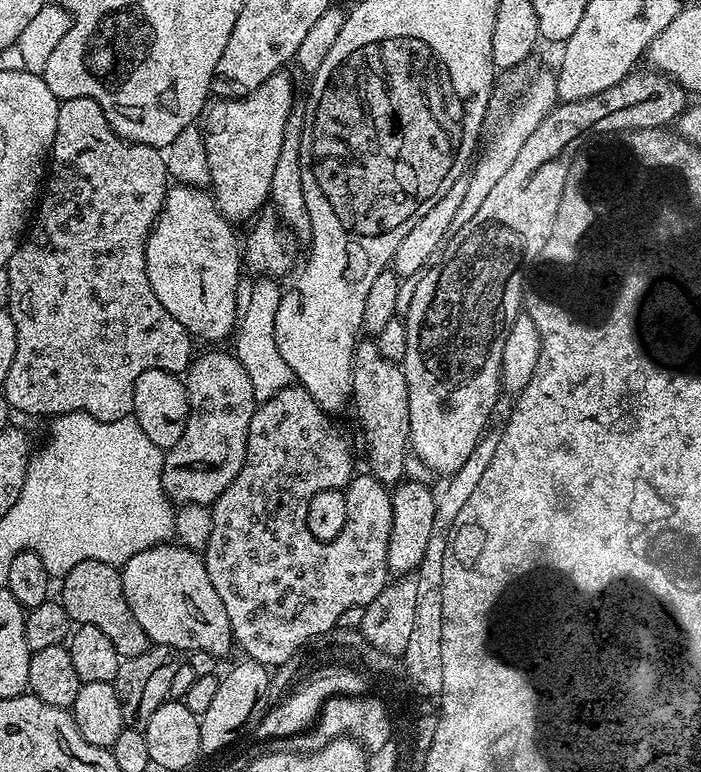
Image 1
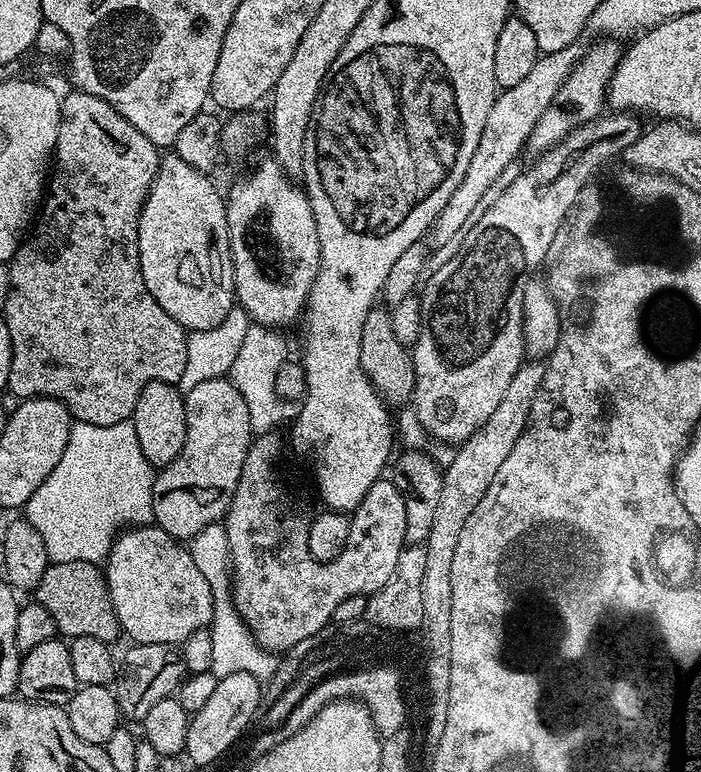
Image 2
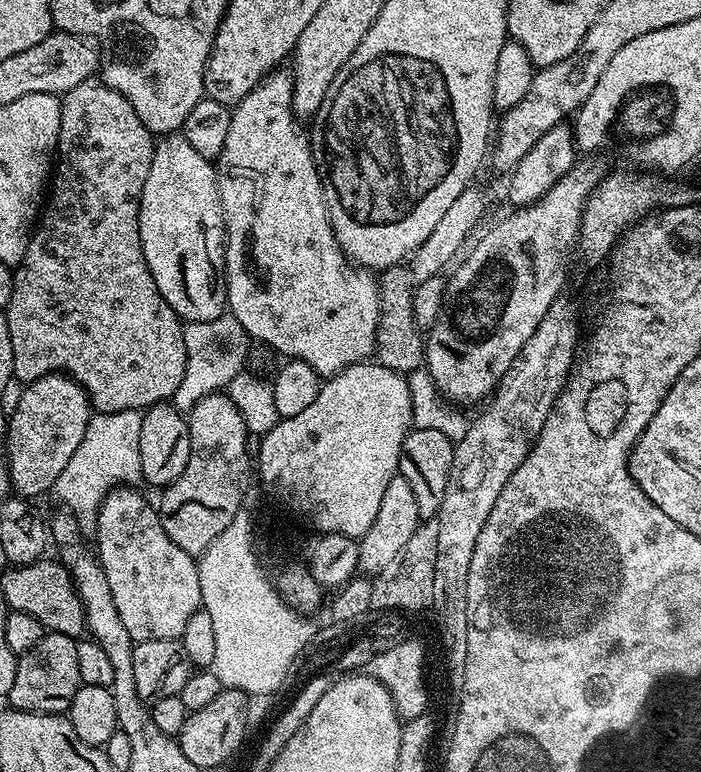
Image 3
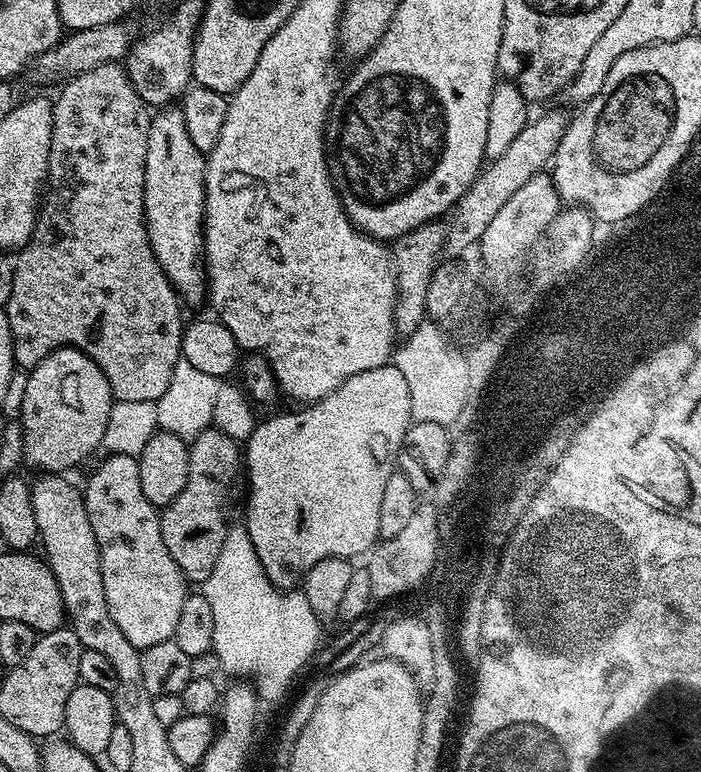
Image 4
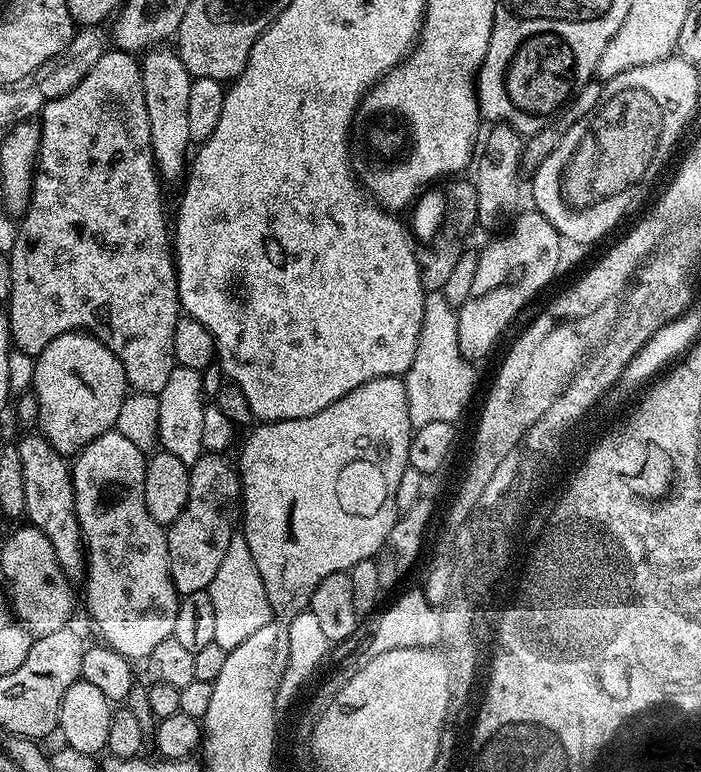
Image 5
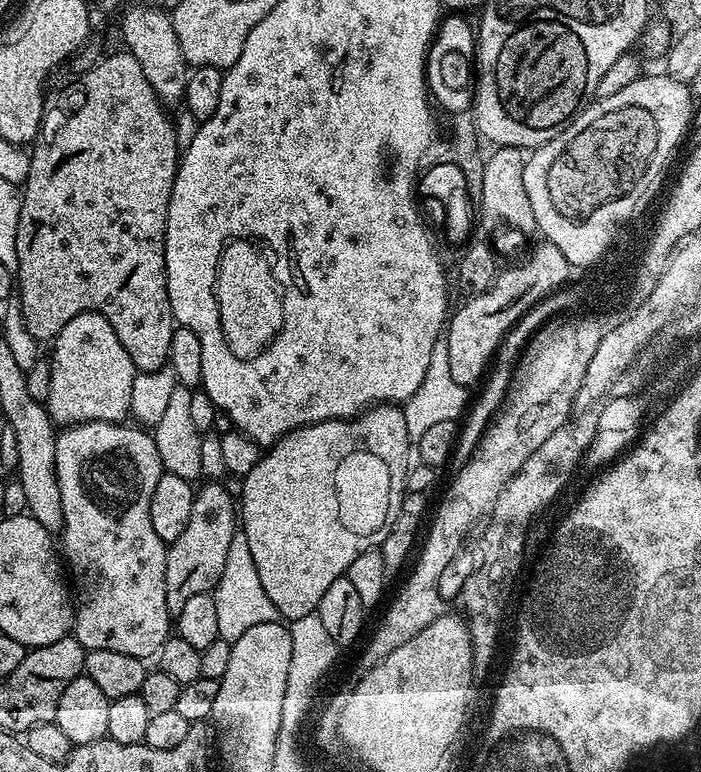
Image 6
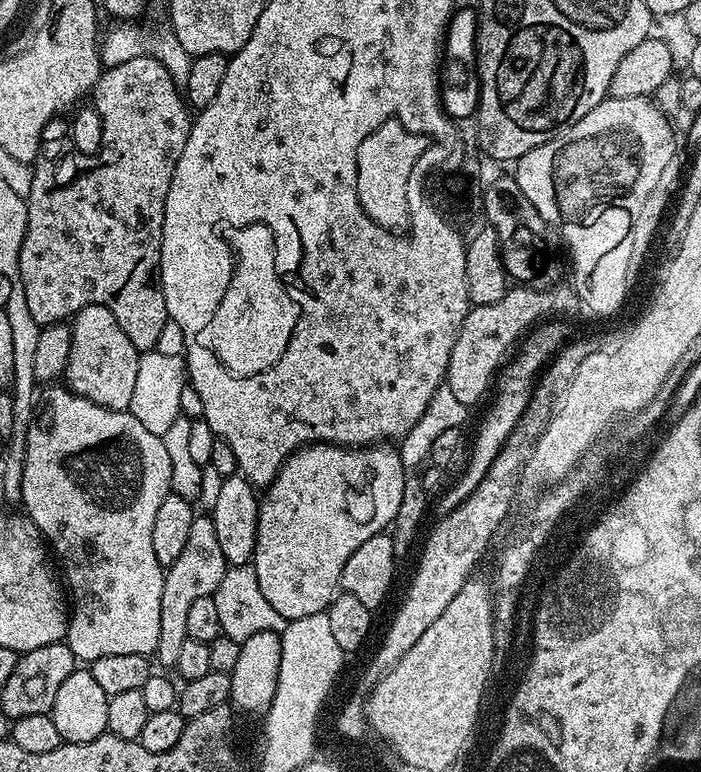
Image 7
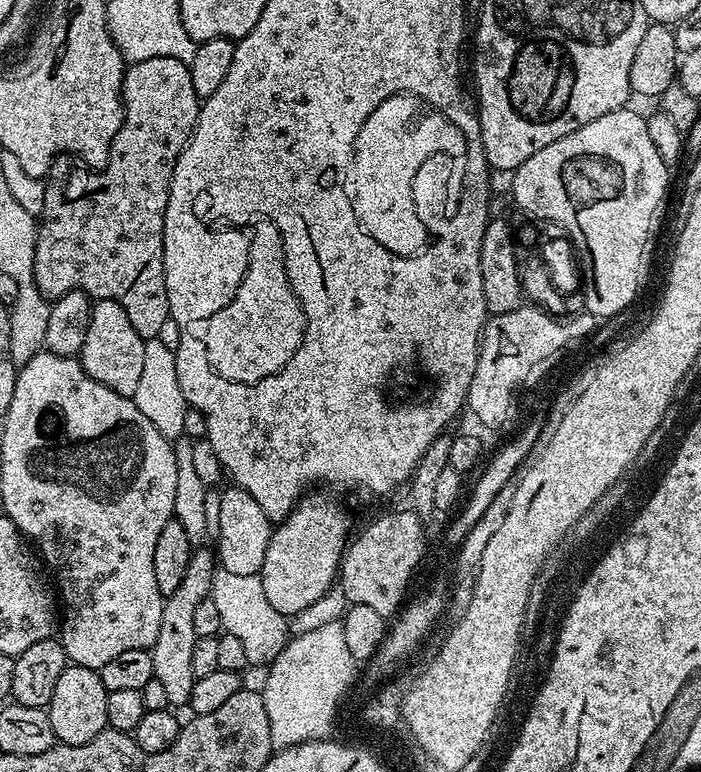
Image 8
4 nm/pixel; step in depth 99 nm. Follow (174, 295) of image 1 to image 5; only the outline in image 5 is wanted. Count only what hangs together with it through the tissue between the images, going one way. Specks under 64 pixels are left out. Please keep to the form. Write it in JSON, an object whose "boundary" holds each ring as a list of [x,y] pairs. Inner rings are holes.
{"boundary":[[[157,46],[143,57],[140,77],[144,87],[146,110],[150,114],[150,138],[152,153],[156,159],[156,171],[165,181],[179,181],[185,175],[192,144],[188,124],[188,99],[190,82],[194,77],[186,70],[186,66],[182,66],[179,54],[168,46]]]}

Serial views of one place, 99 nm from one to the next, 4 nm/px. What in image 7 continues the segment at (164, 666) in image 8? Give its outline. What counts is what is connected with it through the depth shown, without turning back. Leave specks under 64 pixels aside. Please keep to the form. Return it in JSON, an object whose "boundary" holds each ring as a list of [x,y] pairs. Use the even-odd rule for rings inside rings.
{"boundary":[[[197,515],[194,526],[190,526],[190,534],[186,537],[186,547],[180,557],[166,569],[164,585],[162,586],[162,630],[158,634],[158,646],[154,653],[155,659],[168,667],[175,669],[178,653],[182,642],[188,639],[186,634],[186,617],[190,615],[190,605],[197,598],[206,598],[216,591],[218,582],[226,574],[229,562],[222,554],[218,543],[214,522],[207,515]]]}

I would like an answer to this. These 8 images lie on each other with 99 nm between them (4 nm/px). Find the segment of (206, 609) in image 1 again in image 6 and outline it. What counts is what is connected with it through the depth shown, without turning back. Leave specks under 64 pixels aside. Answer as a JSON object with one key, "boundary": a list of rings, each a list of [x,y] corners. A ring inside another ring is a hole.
{"boundary":[[[86,422],[65,427],[56,438],[54,462],[58,474],[58,490],[62,490],[62,518],[64,519],[62,556],[66,561],[66,568],[71,579],[72,576],[76,579],[76,588],[74,584],[74,635],[76,641],[89,652],[118,650],[118,654],[149,658],[148,656],[155,657],[159,653],[160,647],[167,642],[170,635],[170,613],[166,606],[166,554],[168,549],[162,542],[162,538],[158,538],[158,534],[154,534],[154,526],[150,522],[150,498],[154,494],[154,486],[158,486],[160,481],[162,467],[154,436],[145,431],[143,427],[131,428],[130,425],[131,423],[128,422],[118,424]]]}

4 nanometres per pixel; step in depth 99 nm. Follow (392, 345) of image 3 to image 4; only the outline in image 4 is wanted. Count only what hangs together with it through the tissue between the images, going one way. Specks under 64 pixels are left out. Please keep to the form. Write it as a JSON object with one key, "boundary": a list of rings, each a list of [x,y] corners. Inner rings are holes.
{"boundary":[[[440,222],[423,224],[402,234],[391,245],[392,267],[396,274],[394,326],[397,337],[405,338],[414,334],[419,324],[426,320],[426,289],[430,286],[436,265],[442,260],[445,231],[445,225]]]}

